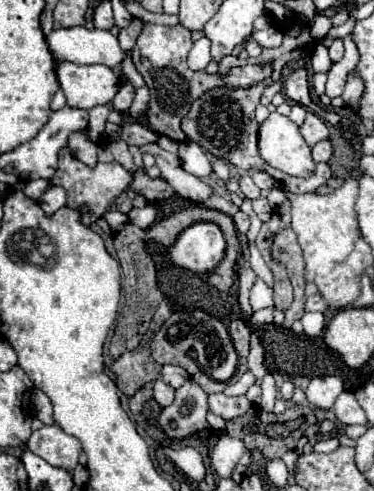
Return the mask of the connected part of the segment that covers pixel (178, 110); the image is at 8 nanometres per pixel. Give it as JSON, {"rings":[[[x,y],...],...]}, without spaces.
{"rings":[[[144,22],[142,32],[136,40],[136,46],[132,48],[132,62],[136,70],[142,74],[150,88],[150,108],[148,108],[148,128],[164,134],[176,142],[184,142],[186,134],[180,128],[182,118],[190,110],[192,102],[198,100],[206,90],[214,86],[252,86],[254,82],[262,82],[272,74],[270,66],[252,66],[246,64],[242,68],[230,68],[224,76],[220,74],[208,74],[204,70],[194,72],[186,64],[186,56],[192,48],[190,40],[190,30],[186,30],[182,24],[178,26],[158,26],[158,24],[148,24]]]}

